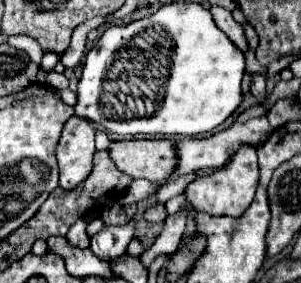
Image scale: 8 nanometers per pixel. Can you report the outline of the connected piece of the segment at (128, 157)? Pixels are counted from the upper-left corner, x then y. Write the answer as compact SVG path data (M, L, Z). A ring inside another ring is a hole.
M115 141L109 153L119 169L133 179L147 179L163 185L177 167L175 141Z

